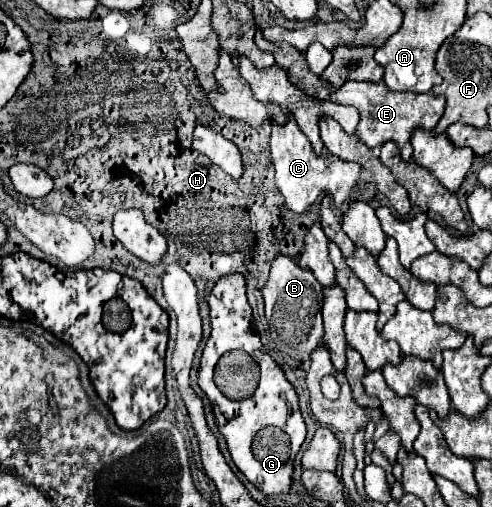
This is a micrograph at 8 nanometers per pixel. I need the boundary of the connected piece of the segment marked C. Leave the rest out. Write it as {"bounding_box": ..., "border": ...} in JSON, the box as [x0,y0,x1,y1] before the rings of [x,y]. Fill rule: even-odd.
{"bounding_box":[270,114,360,214],"border":[[[290,114],[284,126],[272,124],[270,152],[272,152],[272,162],[276,168],[276,184],[286,200],[286,206],[298,214],[306,212],[322,192],[330,194],[334,198],[334,204],[340,208],[350,198],[352,188],[360,174],[360,166],[354,162],[338,160],[338,156],[330,156],[330,154],[312,152],[310,140],[302,134],[302,130],[298,128],[296,120]]]}

